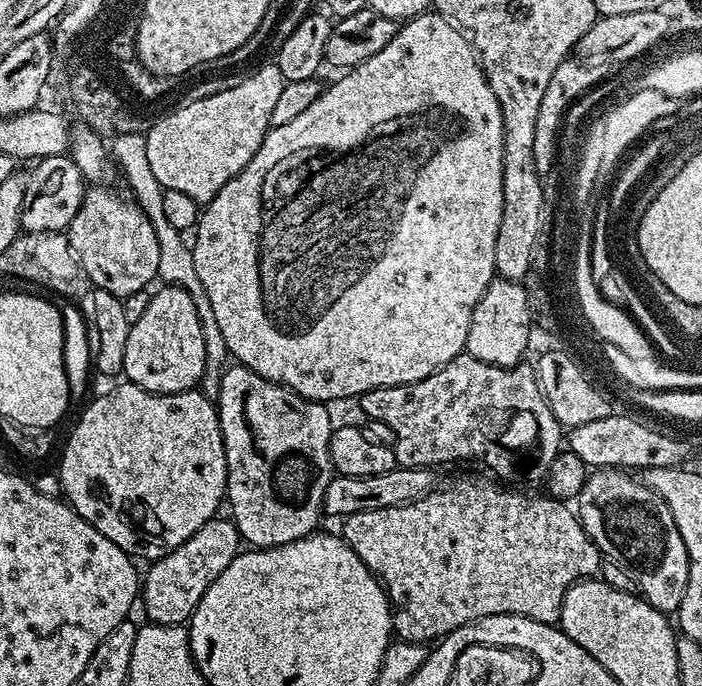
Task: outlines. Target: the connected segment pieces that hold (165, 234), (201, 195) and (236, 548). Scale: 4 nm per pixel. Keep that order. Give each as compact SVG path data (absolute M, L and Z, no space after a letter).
M160 220L160 224L152 225L154 226L154 234L158 238L157 277L165 285L186 290L190 294L190 298L194 298L194 306L198 310L198 322L202 322L202 342L206 342L206 366L204 367L202 391L209 398L219 397L222 374L230 363L230 357L226 338L222 338L222 330L214 318L214 309L210 306L210 298L206 298L206 290L202 286L202 282L198 282L198 274L194 270L194 258L189 241L186 239L185 233L180 232L174 226L170 226L170 222L166 222L166 220Z
M268 62L257 72L250 73L245 80L240 80L237 84L222 89L221 92L200 96L197 100L174 109L169 116L162 117L160 121L156 120L146 132L146 154L154 170L154 178L158 178L164 189L190 194L190 198L194 198L201 206L211 202L218 194L218 190L222 190L222 186L226 186L230 178L237 176L262 146L264 136L272 127L274 105L282 95L285 83L282 70L278 70L275 62Z
M231 518L220 519L206 522L206 526L182 542L182 546L147 565L148 573L145 571L142 576L142 604L144 600L144 612L148 615L145 617L151 623L187 625L202 594L206 594L214 578L218 578L218 574L222 574L222 570L234 562L242 548L240 531Z

